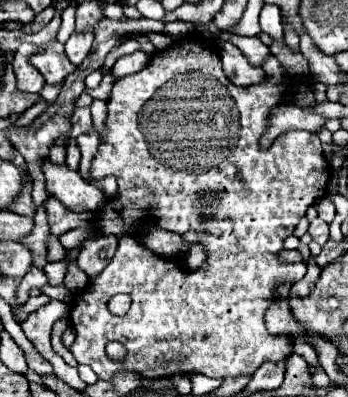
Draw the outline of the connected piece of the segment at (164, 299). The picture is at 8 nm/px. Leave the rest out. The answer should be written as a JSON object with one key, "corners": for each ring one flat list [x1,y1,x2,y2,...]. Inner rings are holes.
{"corners":[[185,40,185,42,175,42,171,48,163,50,163,52,155,52,149,60,149,64,137,72,137,74,131,74,131,76,125,76,121,80,115,82,113,86,113,92,111,92,111,98,107,102,107,136,105,136,105,142,101,142,99,146,99,152,93,160,93,166,91,166,91,178,95,176,109,176,113,174,117,178,117,184,119,184,119,192,115,196,115,200,107,200,107,206,99,208,93,216,93,220,103,220,103,234,115,234,119,236,119,248,113,256,113,260,107,264,107,268,89,280,89,286,77,294,73,298,73,304,71,304,71,324,75,328,75,342,71,346,71,352,75,356,75,360,79,364,87,364,93,368,93,372,99,376,99,378,111,378,117,370,129,370,129,372,137,372,141,374,143,378,171,378,175,374,191,374,191,372,199,372,199,374,205,374,209,378,227,378,227,376,251,376,251,372,255,372,255,368,259,368,263,362,279,362,279,360,285,360,291,352,293,352,293,342,289,336,273,336,267,332,267,326,265,326,265,312,267,308,277,300,277,286,283,284,283,282,299,282,305,272,307,272,307,266,303,262,299,264,283,264,277,260,277,252,283,250,283,238,291,236,293,234,293,228,297,226,299,218,305,214,305,210,319,198,325,196,325,188,327,188,327,182,331,178,331,168,329,168,329,162,323,154,322,144,317,138,317,134,310,133,302,130,291,130,285,132,283,136,279,136,279,140,275,140,275,150,261,150,259,148,259,136,263,134,263,128,267,126,267,112,271,110,271,106,279,104,281,102,281,88,271,84,269,80,263,80,261,84,257,86,235,86,227,76,223,76,223,68,221,68,221,60,219,60,219,54,213,46,209,44,203,44,203,42,193,42,193,40],[215,80,219,80,219,84,223,84,223,88,227,88,227,96,231,96,231,100,235,100,235,108,239,112,239,136,235,136,235,144,231,144,231,152,227,152,227,156,223,156,223,160,219,160,219,164,215,164,215,168,207,168,207,172,183,172,183,168,167,168,167,164,175,164,175,144,179,144,181,140,189,140,193,142,195,146,195,140,197,140,197,146,199,146,199,154,205,154,205,164,207,164,207,154,209,154,209,164,211,164,211,154,213,154,213,160,215,160,215,136,189,136,189,126,193,124,193,100,201,100,203,96,203,86,219,86,215,84],[147,216,153,216,157,220,155,226,159,228,165,228,165,230,173,230,173,232,195,232,195,242,201,242,205,244,207,248,207,262,205,266,189,272,185,268,179,266,179,262,173,262,173,260,167,260,167,258,161,258,157,254,153,254,151,250,147,250,141,242,139,242,139,232,143,230,143,222,147,220],[119,292,125,292,131,296,133,304,129,308,129,312,125,316,113,316,109,310,107,310,107,302,113,294,119,294],[109,340,117,340,121,342,125,348,127,348,127,360,123,364,119,362,113,362,107,358,105,354,105,344]]}

